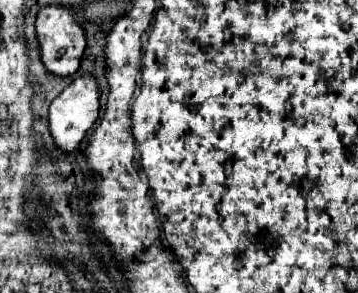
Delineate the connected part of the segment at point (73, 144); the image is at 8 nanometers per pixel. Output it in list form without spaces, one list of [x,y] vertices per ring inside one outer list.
[[[83,74],[77,76],[53,102],[49,108],[49,130],[51,136],[55,138],[55,144],[65,150],[77,150],[83,136],[87,134],[87,130],[95,124],[99,116],[99,84],[97,78],[93,74]]]

